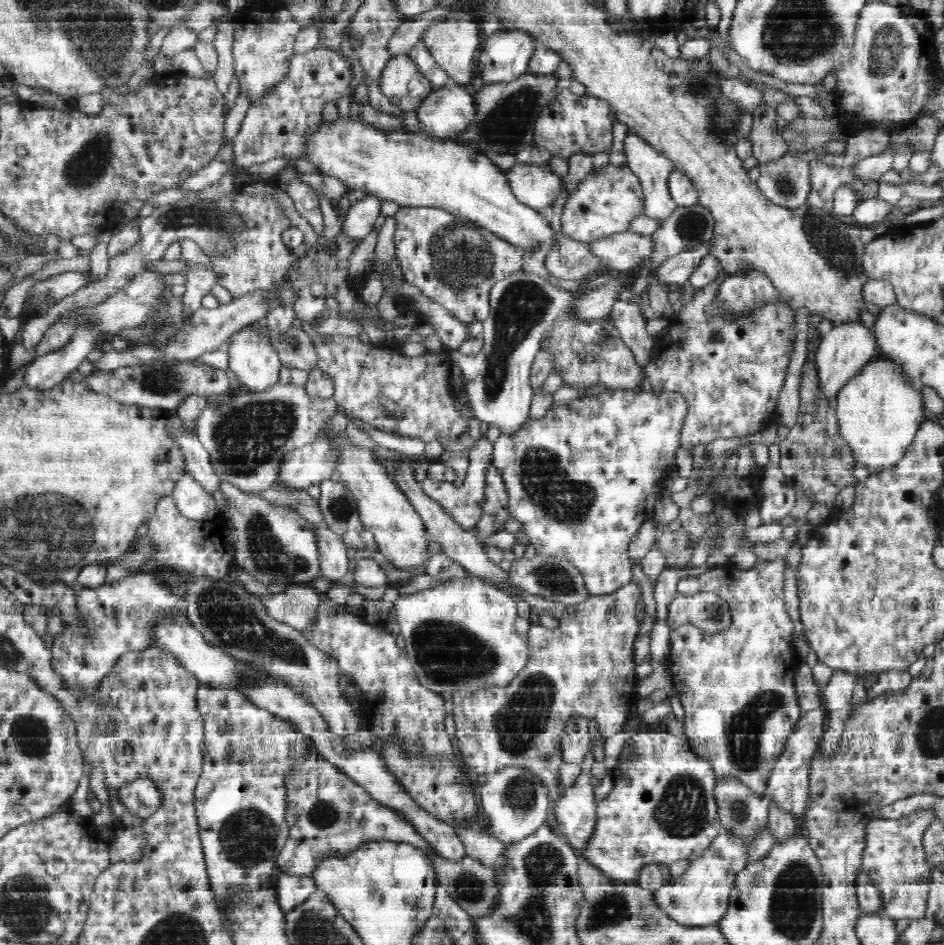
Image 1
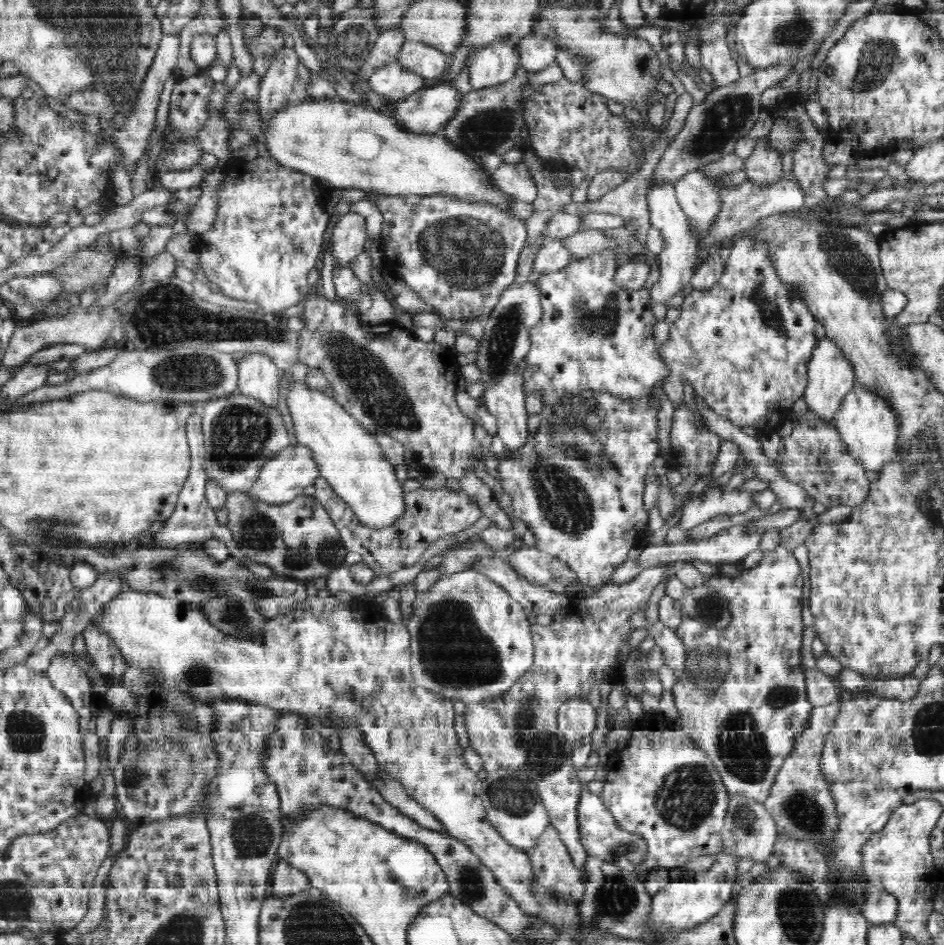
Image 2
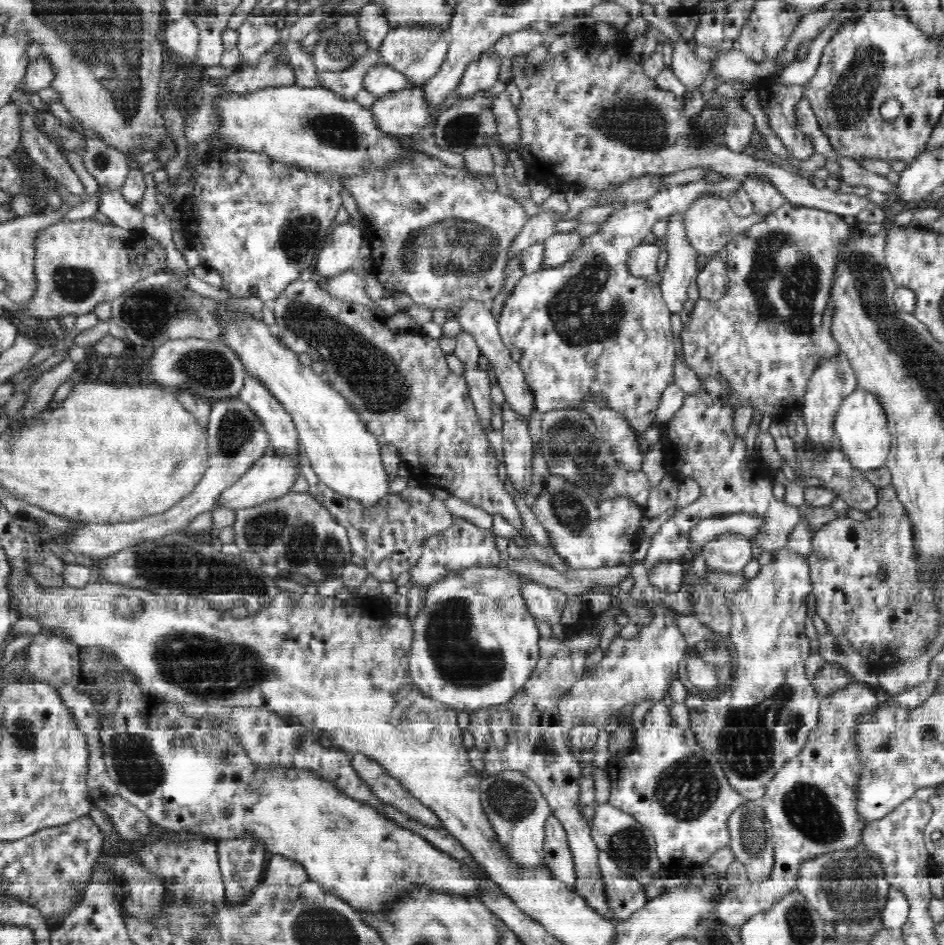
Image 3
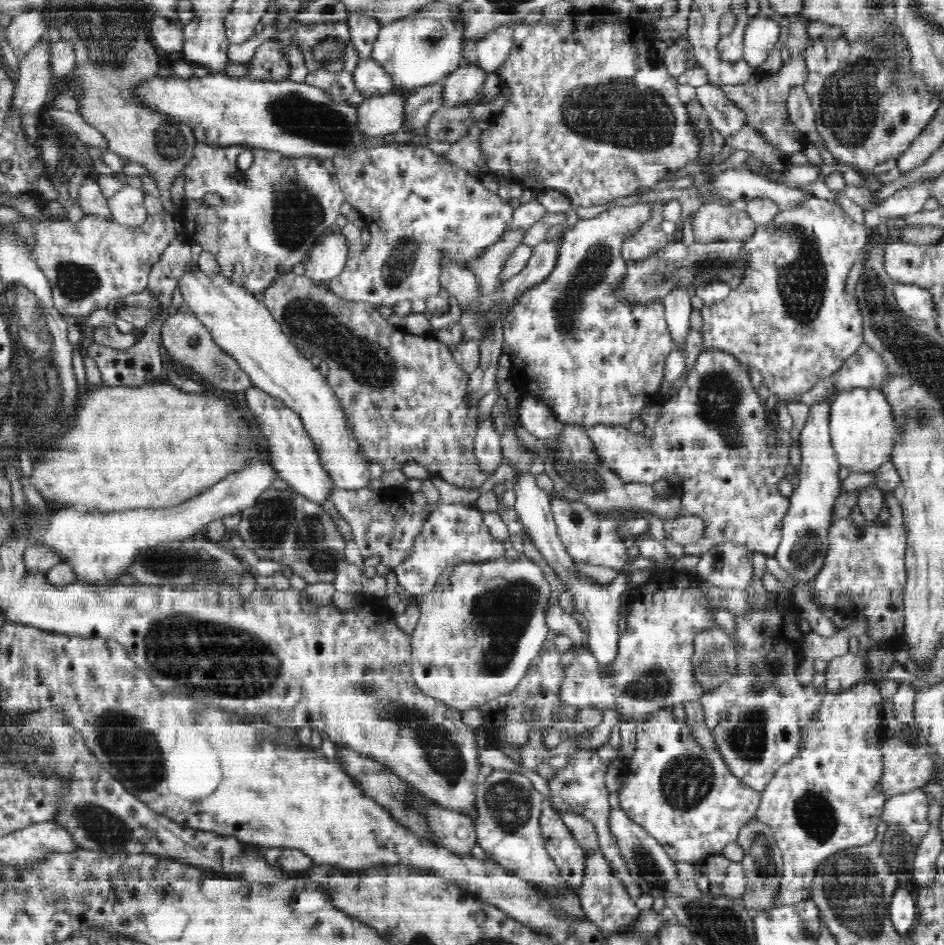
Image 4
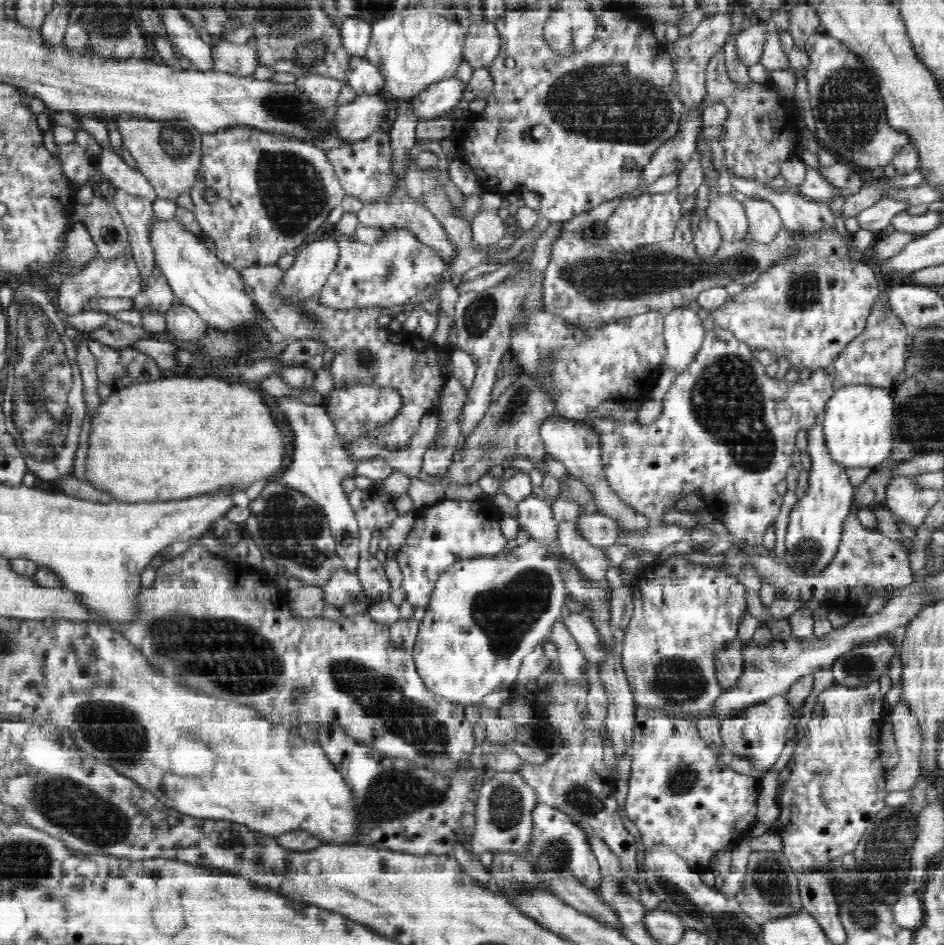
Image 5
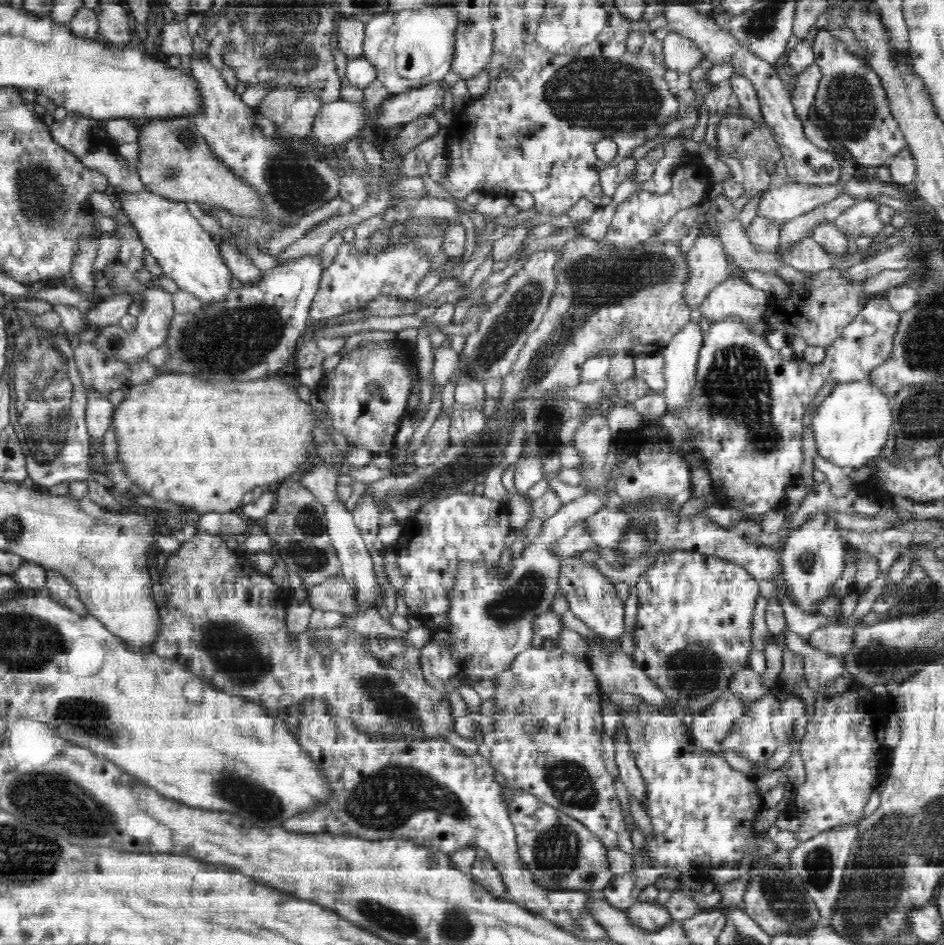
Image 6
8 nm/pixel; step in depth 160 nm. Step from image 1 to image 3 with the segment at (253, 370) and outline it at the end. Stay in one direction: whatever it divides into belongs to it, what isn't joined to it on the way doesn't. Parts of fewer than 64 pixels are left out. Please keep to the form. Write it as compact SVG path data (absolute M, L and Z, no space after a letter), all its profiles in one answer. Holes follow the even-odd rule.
M247 374L236 398L254 411L268 440L272 440L272 448L276 450L274 454L298 456L298 432L292 417L260 379Z

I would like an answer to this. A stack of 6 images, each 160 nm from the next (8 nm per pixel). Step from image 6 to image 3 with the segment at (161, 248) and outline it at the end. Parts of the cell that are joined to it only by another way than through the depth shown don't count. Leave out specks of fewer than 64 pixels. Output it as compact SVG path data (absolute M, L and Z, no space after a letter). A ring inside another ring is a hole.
M228 316L226 320L234 322L234 326L226 326L226 340L236 351L238 357L248 370L248 375L260 379L266 388L274 395L292 417L296 430L299 433L300 444L305 447L305 456L311 462L314 472L326 486L338 492L346 498L352 498L361 502L364 508L374 508L379 506L384 498L390 494L389 472L384 469L384 464L380 458L380 447L376 437L364 426L358 413L348 404L348 401L328 382L324 381L320 375L314 373L312 366L302 366L298 360L298 354L292 349L282 348L276 338L270 334L270 326L266 326L260 320L254 320L252 316Z

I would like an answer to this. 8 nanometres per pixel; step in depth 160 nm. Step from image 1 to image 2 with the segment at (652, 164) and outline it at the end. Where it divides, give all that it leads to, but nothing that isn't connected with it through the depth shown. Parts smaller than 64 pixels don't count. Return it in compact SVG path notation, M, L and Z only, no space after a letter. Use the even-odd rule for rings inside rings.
M656 181L649 185L647 192L649 206L649 222L651 227L660 231L664 239L664 250L660 252L659 270L661 275L658 281L649 290L654 302L666 304L671 298L678 295L692 278L698 263L697 239L693 236L687 214L684 213L678 202L675 186L668 181Z

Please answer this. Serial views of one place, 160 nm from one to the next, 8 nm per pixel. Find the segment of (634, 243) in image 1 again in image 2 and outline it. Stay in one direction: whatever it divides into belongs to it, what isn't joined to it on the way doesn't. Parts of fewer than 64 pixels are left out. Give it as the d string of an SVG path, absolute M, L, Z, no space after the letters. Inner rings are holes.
M585 229L562 239L564 239L566 250L572 253L574 259L604 252L604 248L618 248L616 240L606 236L602 230Z

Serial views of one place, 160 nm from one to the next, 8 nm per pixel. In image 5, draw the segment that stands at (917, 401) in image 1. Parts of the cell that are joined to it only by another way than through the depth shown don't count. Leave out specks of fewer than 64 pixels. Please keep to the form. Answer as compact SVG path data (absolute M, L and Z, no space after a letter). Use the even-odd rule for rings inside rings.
M852 384L838 388L828 400L820 419L824 440L832 459L848 468L878 468L893 448L894 401L889 388Z

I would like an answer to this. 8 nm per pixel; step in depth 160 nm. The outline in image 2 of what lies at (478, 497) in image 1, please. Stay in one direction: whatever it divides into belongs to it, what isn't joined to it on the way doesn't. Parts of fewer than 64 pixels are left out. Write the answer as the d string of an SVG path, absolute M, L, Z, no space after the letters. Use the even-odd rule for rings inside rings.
M318 477L314 486L315 499L327 509L347 552L358 552L362 557L361 563L368 565L377 577L388 576L421 561L432 542L447 534L453 535L470 528L483 515L480 505L466 491L452 491L447 487L431 490L422 486L404 494L406 512L398 522L386 528L372 528L358 520L350 505L334 492L327 479Z

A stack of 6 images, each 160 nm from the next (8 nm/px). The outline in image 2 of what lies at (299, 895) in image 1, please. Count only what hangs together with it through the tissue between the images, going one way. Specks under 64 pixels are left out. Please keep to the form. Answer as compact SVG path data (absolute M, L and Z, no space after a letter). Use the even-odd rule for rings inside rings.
M284 859L277 862L276 869L272 876L270 893L273 896L294 896L298 892L308 890L311 887L308 875L305 875L300 869L294 868Z

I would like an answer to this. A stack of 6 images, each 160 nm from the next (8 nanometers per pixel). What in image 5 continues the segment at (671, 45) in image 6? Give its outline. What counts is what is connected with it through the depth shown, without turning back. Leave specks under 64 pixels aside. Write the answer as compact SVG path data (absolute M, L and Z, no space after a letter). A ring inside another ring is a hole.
M720 12L710 16L710 18L704 17L690 35L682 40L678 38L672 42L676 47L676 58L672 60L672 66L674 67L674 76L679 83L678 97L684 108L694 111L705 102L707 96L705 73L707 64L716 52L724 46L731 30L731 13Z

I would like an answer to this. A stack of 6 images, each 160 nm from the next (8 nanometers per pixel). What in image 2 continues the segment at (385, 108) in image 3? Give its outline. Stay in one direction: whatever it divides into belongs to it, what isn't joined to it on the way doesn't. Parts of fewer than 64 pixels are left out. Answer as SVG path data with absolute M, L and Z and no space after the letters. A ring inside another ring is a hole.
M442 83L414 92L396 102L394 119L406 131L418 135L442 133L463 100L453 84Z

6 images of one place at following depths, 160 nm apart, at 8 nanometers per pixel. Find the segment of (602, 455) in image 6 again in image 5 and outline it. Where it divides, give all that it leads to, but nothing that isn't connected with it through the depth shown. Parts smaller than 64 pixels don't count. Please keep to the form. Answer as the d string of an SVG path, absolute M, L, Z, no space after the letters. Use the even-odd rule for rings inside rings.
M550 417L542 421L539 430L541 439L547 453L557 458L567 468L572 477L584 481L594 497L594 503L603 515L619 522L621 530L626 532L638 532L648 528L650 520L646 516L636 512L629 504L626 504L610 487L604 476L599 432L588 424L572 421L564 418Z

